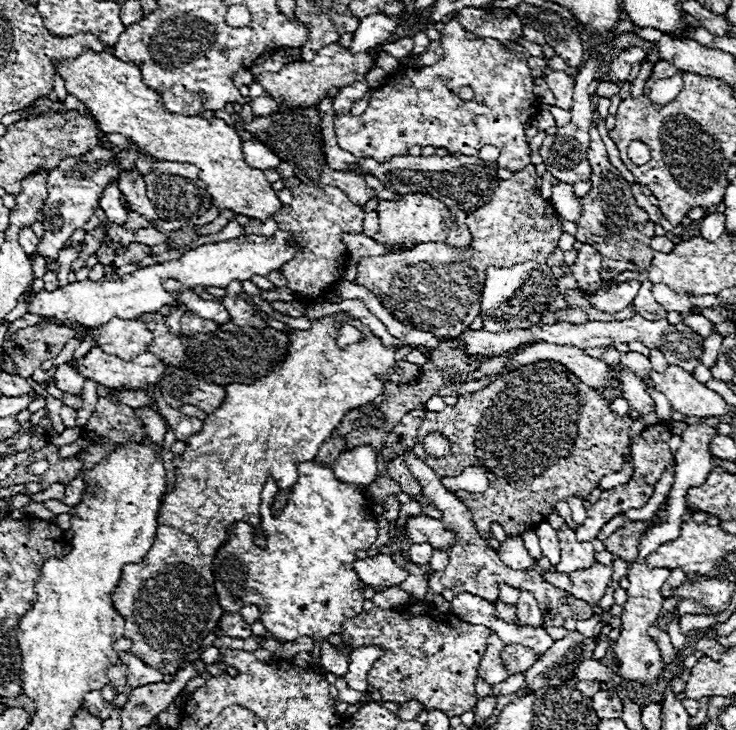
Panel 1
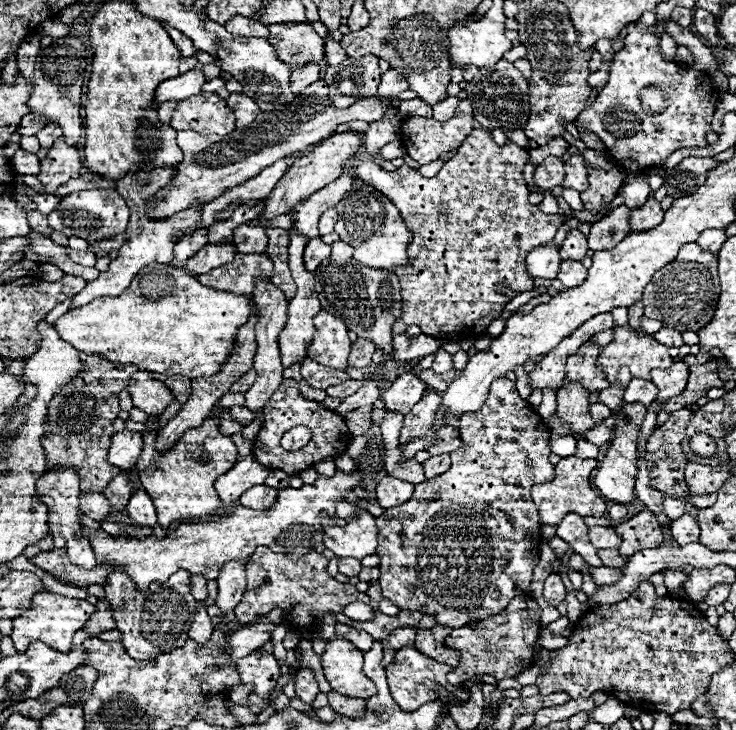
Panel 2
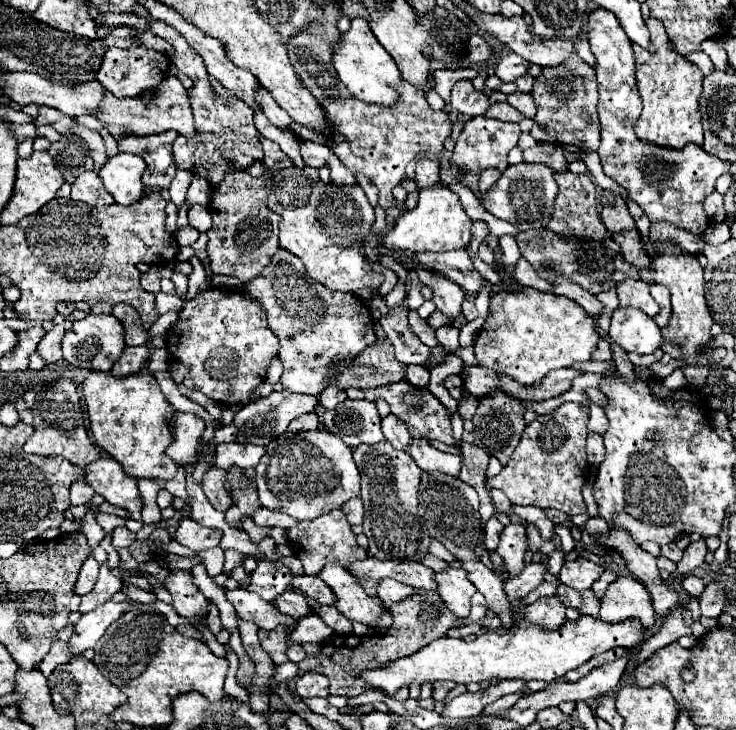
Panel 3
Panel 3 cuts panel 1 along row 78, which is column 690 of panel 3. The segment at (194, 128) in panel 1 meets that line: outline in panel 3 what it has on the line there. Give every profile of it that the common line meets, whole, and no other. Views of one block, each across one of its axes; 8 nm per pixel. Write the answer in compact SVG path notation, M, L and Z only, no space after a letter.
M648 18L646 24L648 24L656 52L650 54L638 44L632 44L636 54L636 84L642 98L642 114L636 122L634 132L640 142L662 146L662 148L680 150L690 142L702 144L704 128L702 128L702 116L698 110L698 98L702 92L704 76L694 64L690 64L670 48L666 30L656 18Z

